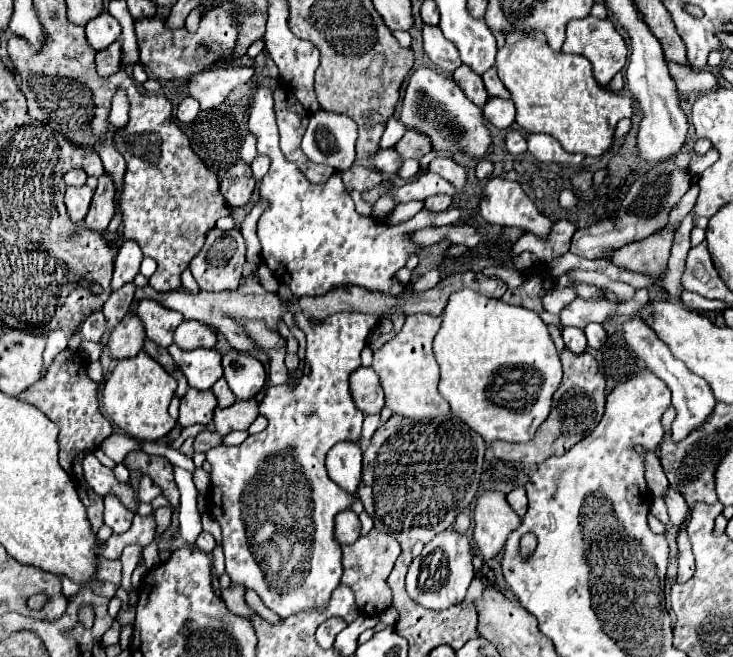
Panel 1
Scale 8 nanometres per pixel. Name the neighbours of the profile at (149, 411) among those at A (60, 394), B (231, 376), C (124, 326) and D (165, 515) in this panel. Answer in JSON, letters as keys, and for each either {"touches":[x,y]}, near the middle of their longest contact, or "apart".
{"A":{"touches":[105,415]},"B":"apart","C":{"touches":[132,356]},"D":"apart"}

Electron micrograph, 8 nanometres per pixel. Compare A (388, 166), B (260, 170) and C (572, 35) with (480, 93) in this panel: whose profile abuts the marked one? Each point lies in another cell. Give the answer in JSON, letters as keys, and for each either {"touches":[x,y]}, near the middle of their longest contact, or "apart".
{"A":"apart","B":"apart","C":"apart"}

